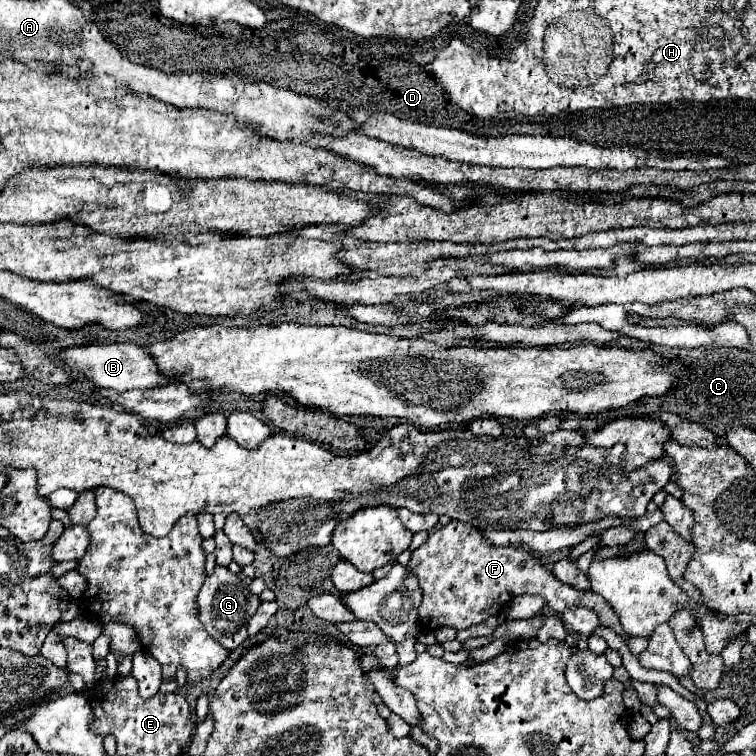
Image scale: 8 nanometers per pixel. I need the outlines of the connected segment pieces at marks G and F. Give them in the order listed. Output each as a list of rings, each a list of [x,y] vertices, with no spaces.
[[[216,566],[214,572],[204,580],[204,586],[200,588],[198,594],[200,620],[204,628],[210,634],[214,634],[224,648],[238,648],[248,638],[246,624],[250,616],[254,616],[258,606],[260,606],[260,596],[252,594],[248,586],[244,586],[242,580],[236,574],[232,574],[226,566]]]
[[[452,520],[448,526],[432,532],[428,542],[414,550],[408,570],[418,578],[418,586],[422,590],[422,604],[418,613],[424,629],[436,630],[442,626],[454,626],[458,630],[470,628],[506,608],[512,596],[540,594],[558,614],[564,612],[566,606],[592,608],[600,616],[602,626],[612,628],[624,642],[630,640],[630,636],[622,632],[620,620],[612,606],[600,594],[592,590],[578,590],[560,582],[530,552],[516,546],[494,546],[478,528],[466,522]]]

